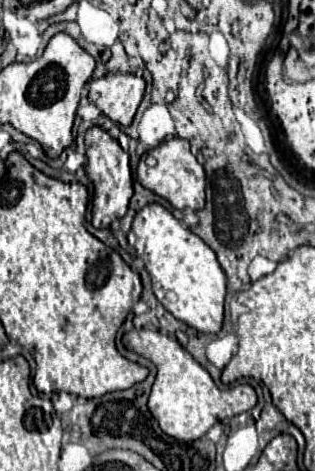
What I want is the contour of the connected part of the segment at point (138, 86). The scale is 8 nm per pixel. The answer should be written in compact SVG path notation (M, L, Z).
M106 73L90 83L88 99L106 117L128 127L144 95L144 79L134 73Z

